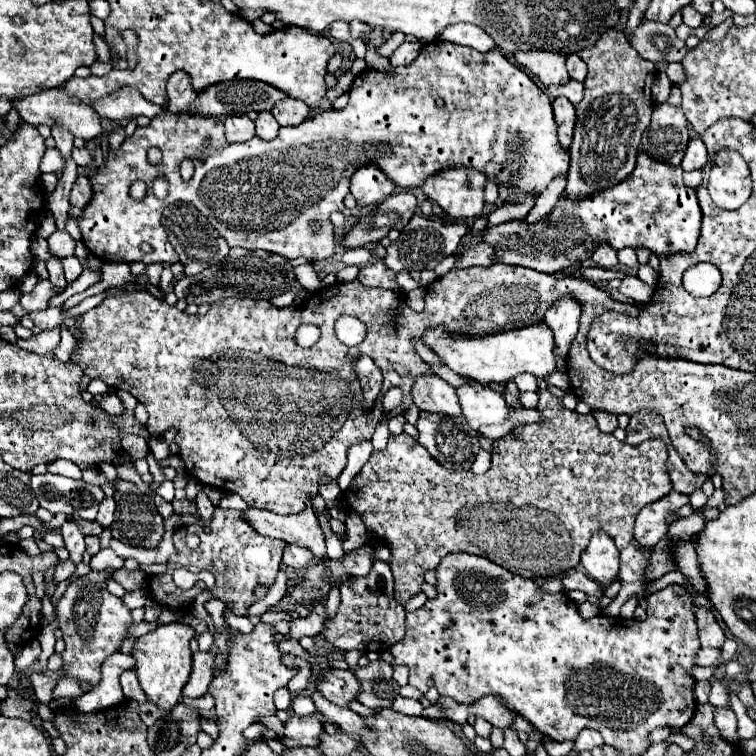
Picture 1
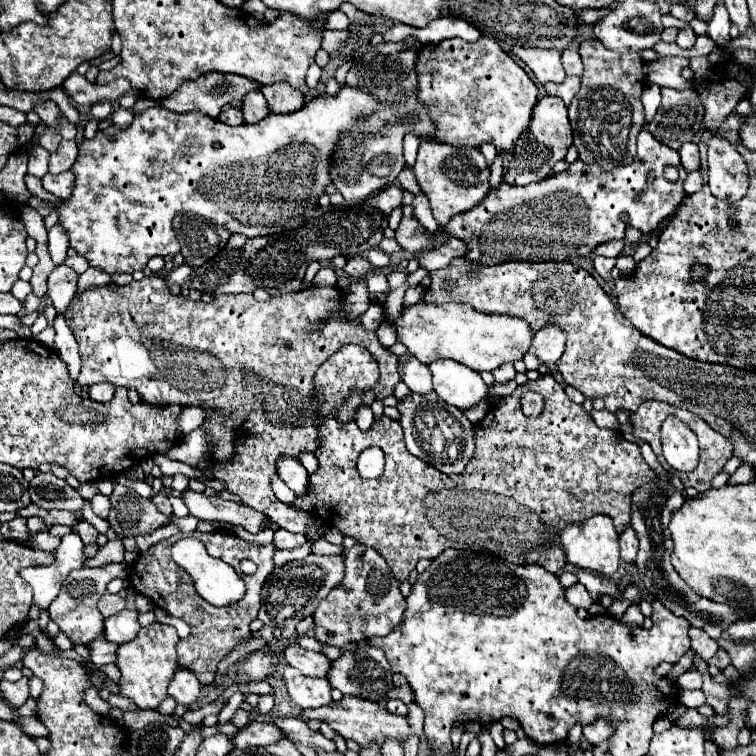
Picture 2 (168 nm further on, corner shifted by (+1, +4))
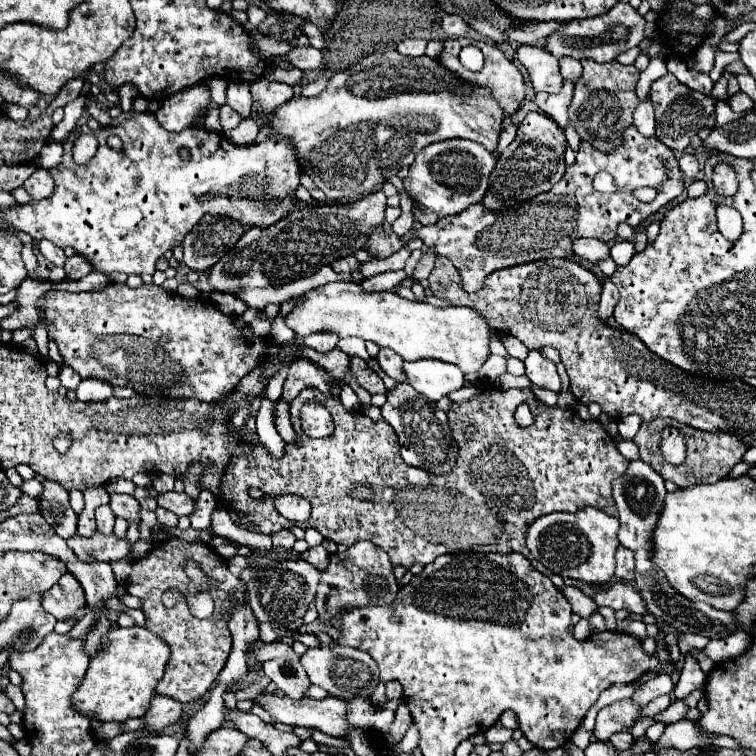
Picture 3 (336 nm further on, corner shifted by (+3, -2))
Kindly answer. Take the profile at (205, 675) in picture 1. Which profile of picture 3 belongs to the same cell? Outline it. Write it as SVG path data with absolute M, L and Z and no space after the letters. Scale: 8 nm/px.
M155 695L151 699L147 713L143 715L143 731L149 731L147 735L159 735L167 725L175 723L179 717L181 717L181 703L177 703L175 699Z

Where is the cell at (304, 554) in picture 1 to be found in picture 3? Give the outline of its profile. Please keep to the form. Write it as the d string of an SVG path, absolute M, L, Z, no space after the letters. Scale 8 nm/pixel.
M281 529L281 531L273 533L273 545L281 545L281 547L291 549L293 543L295 543L295 535L289 529Z

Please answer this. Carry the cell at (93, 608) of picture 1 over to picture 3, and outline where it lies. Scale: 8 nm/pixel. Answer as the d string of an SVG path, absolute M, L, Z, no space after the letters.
M65 573L49 591L43 593L41 605L57 619L67 619L85 605L83 587L71 573Z

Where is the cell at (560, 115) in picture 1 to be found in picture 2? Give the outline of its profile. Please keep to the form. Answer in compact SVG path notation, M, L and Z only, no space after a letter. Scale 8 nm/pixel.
M551 95L539 99L535 105L535 113L531 119L531 129L529 129L527 137L523 137L523 141L519 141L519 145L515 145L513 159L507 167L505 183L529 185L535 181L543 181L551 173L551 167L565 157L571 143L573 143L571 141L571 123L569 123L567 107L563 103L563 99L551 97Z

